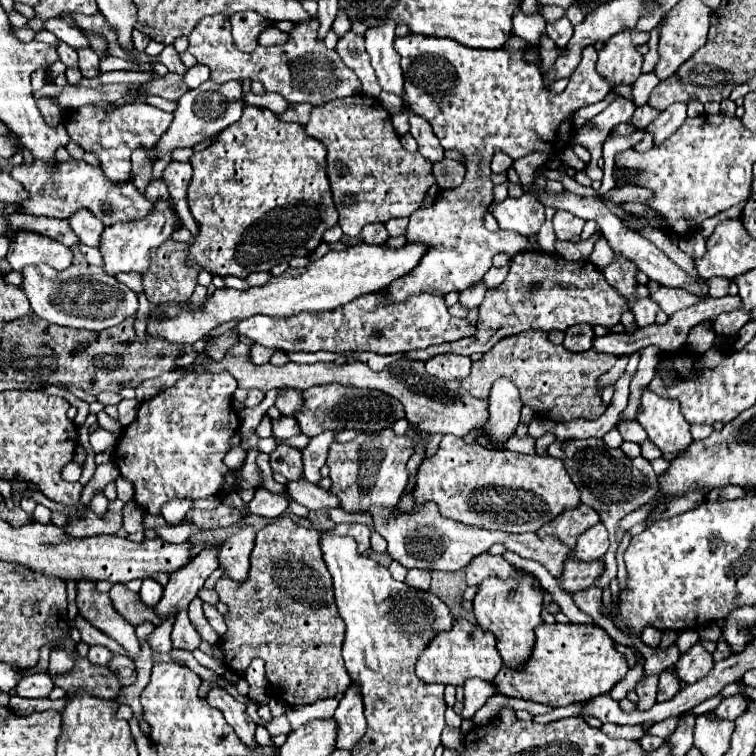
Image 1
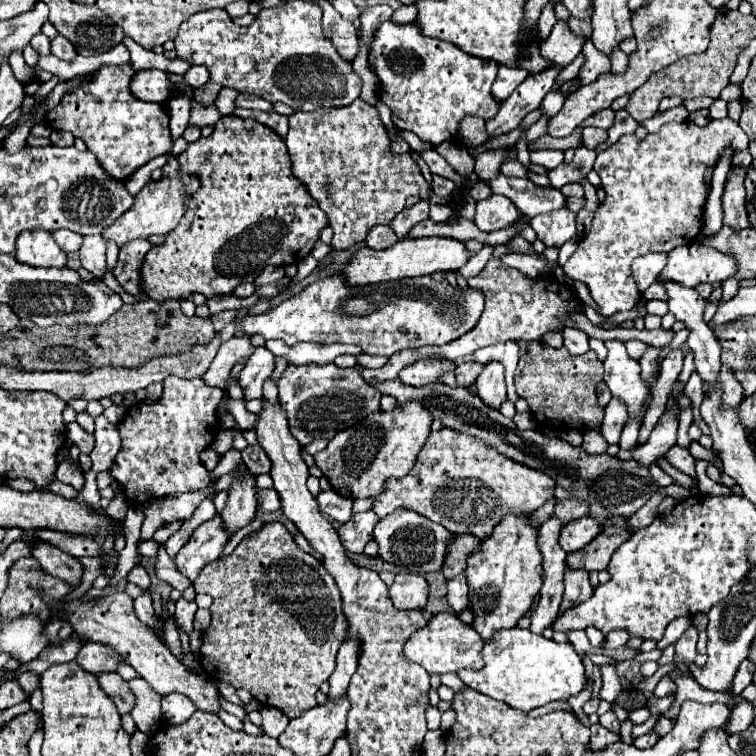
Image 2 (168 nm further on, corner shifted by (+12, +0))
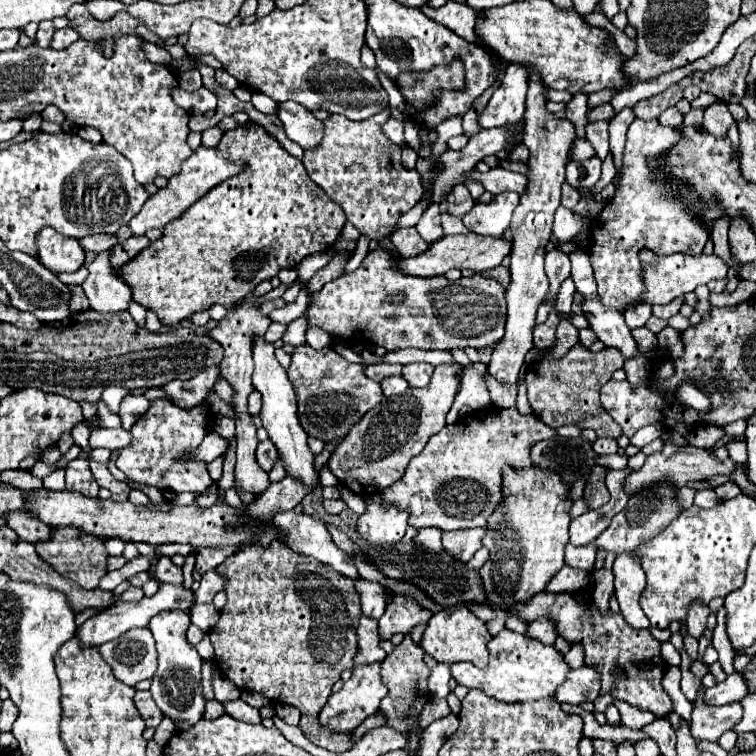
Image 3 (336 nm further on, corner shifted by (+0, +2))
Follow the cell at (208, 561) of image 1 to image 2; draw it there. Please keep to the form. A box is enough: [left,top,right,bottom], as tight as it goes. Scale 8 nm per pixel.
[174,514,228,582]

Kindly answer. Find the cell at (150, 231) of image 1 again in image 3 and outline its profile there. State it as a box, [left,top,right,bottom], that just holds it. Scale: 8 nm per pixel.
[128,146,246,234]

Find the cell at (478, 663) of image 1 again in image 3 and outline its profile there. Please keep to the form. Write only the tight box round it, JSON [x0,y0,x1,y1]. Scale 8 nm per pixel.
[420,606,490,666]

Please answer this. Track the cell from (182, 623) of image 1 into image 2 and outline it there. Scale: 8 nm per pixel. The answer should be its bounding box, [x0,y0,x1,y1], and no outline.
[176,598,198,634]

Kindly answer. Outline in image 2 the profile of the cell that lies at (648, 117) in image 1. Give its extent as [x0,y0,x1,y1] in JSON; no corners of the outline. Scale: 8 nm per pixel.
[584,108,614,130]

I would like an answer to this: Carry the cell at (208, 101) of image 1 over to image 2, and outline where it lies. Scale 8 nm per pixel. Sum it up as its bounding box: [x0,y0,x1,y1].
[188,100,222,128]

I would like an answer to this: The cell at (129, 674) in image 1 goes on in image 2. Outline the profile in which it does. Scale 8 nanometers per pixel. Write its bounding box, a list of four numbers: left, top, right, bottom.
[130,678,162,734]

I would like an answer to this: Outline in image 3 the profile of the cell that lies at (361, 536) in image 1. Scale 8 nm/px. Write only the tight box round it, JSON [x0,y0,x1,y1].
[358,496,408,544]

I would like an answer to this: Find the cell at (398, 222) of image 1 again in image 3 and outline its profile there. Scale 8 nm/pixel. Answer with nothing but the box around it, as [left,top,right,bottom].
[416,206,444,242]

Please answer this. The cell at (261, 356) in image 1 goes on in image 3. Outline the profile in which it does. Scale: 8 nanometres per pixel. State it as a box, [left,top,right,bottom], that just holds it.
[164,366,218,408]

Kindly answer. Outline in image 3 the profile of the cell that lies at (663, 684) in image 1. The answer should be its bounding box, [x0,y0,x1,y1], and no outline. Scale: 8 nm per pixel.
[680,664,702,702]

